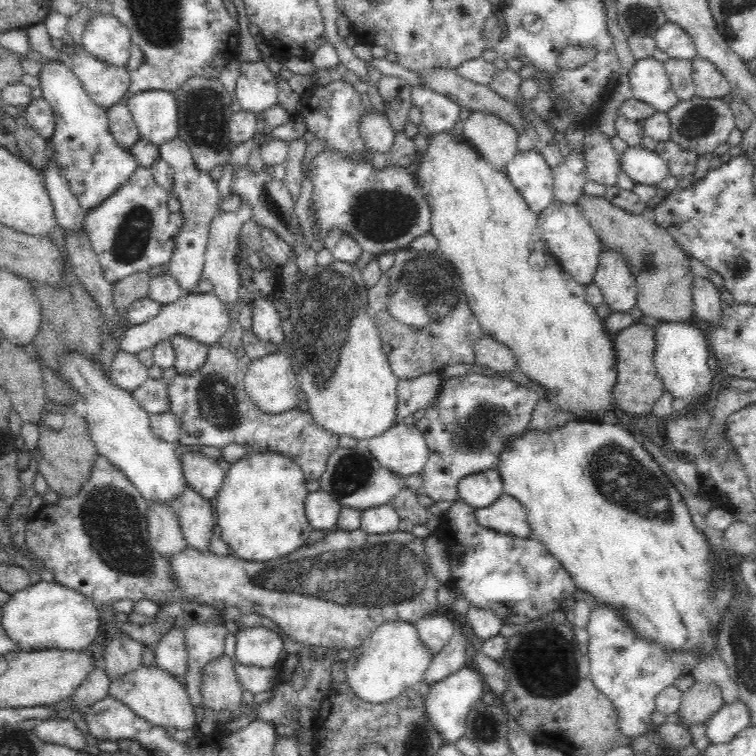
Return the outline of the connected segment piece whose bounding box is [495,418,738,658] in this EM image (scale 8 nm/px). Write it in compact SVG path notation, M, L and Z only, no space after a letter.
M570 418L561 427L554 427L547 431L540 429L526 429L522 434L514 435L510 444L506 445L499 452L495 469L503 482L503 493L518 500L525 510L527 521L531 530L530 537L541 542L551 555L554 555L564 568L572 575L577 588L582 588L594 594L596 602L612 605L620 615L628 617L632 627L638 631L639 636L648 638L651 642L662 644L667 650L678 650L679 652L690 652L699 650L701 658L706 652L714 651L713 630L718 626L721 614L725 611L725 606L732 600L733 594L738 591L736 584L732 581L724 580L724 586L718 590L709 588L709 578L716 568L706 567L706 557L714 556L710 552L708 541L702 533L696 530L690 521L690 513L682 501L682 497L668 477L662 473L660 465L650 457L648 452L637 442L630 433L614 423L606 424L595 422L594 420L582 420L582 418Z

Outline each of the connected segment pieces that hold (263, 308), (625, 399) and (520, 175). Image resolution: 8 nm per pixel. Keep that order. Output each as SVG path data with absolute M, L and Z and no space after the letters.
M256 296L252 300L251 309L251 329L256 336L268 340L280 347L280 343L285 338L284 332L280 327L280 309L269 298L264 296Z
M634 322L619 330L613 336L616 357L616 380L611 390L613 400L624 412L630 414L650 414L648 409L661 396L665 387L662 377L654 366L655 342L652 326Z
M538 149L518 151L504 171L532 212L538 214L553 202L553 172Z

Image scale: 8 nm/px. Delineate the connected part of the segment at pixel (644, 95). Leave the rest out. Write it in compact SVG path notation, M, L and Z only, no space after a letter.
M654 57L635 60L628 75L632 96L651 104L656 111L666 113L679 101L672 90L664 63Z

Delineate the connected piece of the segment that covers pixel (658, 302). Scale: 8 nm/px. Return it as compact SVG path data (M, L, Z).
M582 194L578 200L582 214L589 221L602 247L620 251L626 257L637 282L637 305L643 314L661 321L688 322L694 316L692 282L694 273L690 258L676 245L674 238L659 228L649 213L632 216L612 205L606 198L591 198Z

